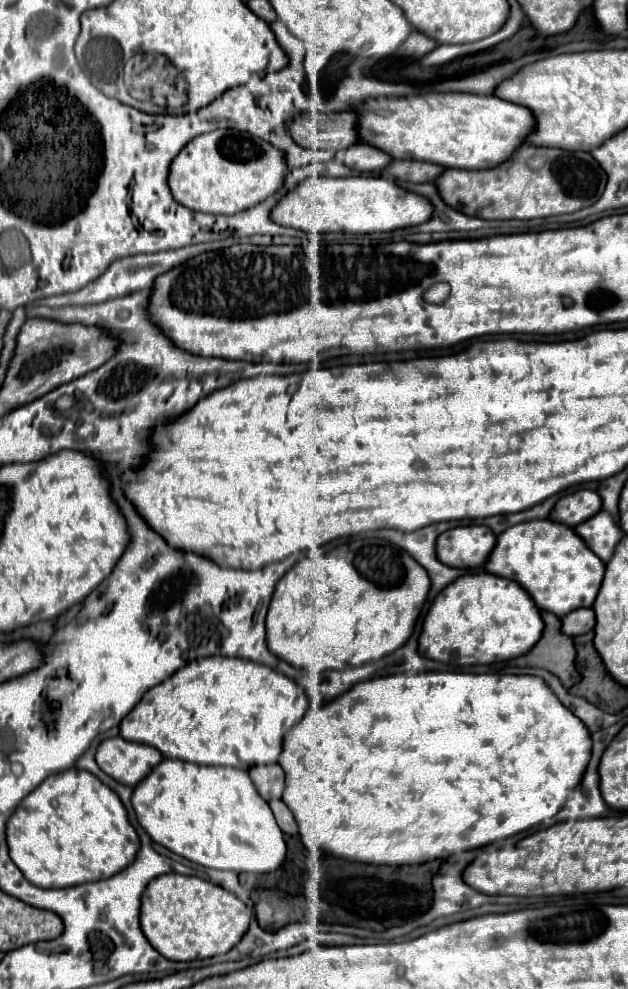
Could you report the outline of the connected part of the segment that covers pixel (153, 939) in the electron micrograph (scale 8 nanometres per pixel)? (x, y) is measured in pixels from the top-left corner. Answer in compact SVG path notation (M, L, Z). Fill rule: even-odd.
M176 872L154 878L140 908L140 926L148 942L168 960L188 962L226 954L248 932L254 910L236 894L196 876L182 876Z

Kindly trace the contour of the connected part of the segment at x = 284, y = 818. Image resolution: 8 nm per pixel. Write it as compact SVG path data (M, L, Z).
M272 800L272 802L270 802L270 808L272 808L272 812L274 812L274 818L276 818L280 830L282 830L284 834L296 836L296 834L298 834L298 826L296 826L296 822L294 822L292 812L286 808L286 804L284 804L282 800Z

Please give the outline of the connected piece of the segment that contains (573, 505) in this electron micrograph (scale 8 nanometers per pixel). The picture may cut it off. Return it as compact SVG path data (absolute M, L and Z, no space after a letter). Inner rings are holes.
M576 490L572 494L562 496L556 502L554 510L550 512L550 520L568 526L578 526L600 510L602 510L602 500L594 490Z

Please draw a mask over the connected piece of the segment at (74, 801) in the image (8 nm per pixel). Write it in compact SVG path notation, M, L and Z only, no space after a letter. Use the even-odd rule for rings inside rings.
M82 768L60 772L30 792L6 824L10 858L40 888L66 888L98 882L130 866L140 838L118 794Z

